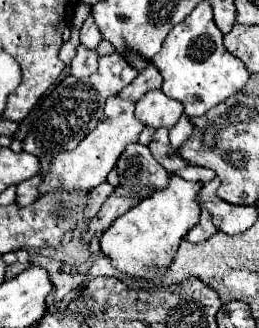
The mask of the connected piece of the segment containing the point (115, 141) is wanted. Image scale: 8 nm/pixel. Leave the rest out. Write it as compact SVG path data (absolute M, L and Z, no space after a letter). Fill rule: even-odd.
M119 96L107 98L103 118L97 122L95 130L91 134L87 134L75 150L59 152L51 160L51 170L49 170L43 186L39 188L39 192L41 192L39 196L47 194L47 192L57 192L57 190L63 190L63 192L89 192L89 190L97 188L99 184L103 184L109 170L117 164L117 158L125 152L127 144L137 142L141 130L145 128L135 118L133 112L135 112L135 102L121 100Z

